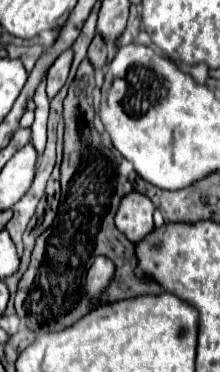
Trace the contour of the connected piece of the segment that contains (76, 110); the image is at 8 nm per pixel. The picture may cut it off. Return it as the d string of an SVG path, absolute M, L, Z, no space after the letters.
M100 34L94 36L88 58L78 66L76 78L68 88L64 100L64 160L60 168L62 200L54 224L36 240L32 250L32 262L24 272L18 292L16 292L16 314L32 316L40 326L48 330L64 330L86 316L92 306L88 304L84 292L86 270L92 266L94 258L104 254L114 260L116 276L110 288L102 294L102 302L116 302L124 298L134 298L142 294L160 294L162 286L140 272L138 276L138 256L136 246L126 240L126 236L114 226L114 214L120 200L132 192L132 184L126 176L120 176L118 162L102 150L100 134L94 128L94 68L106 64L106 40Z

